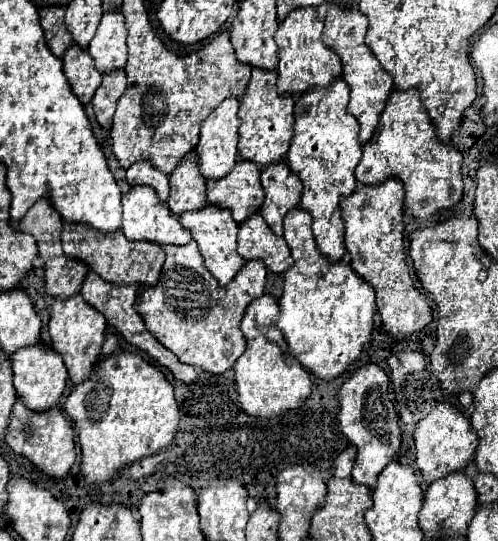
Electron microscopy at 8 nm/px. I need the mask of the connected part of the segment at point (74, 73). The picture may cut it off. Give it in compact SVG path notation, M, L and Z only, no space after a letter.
M71 44L63 56L63 72L77 98L87 104L101 84L101 72L95 68L93 58L87 54L87 50Z

